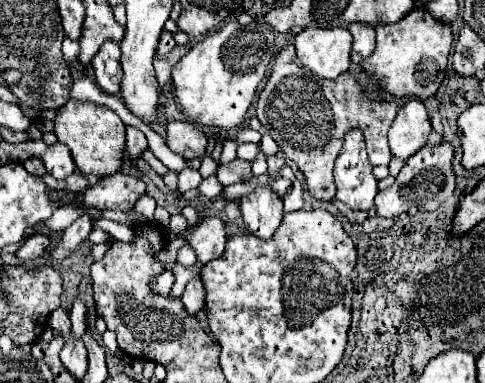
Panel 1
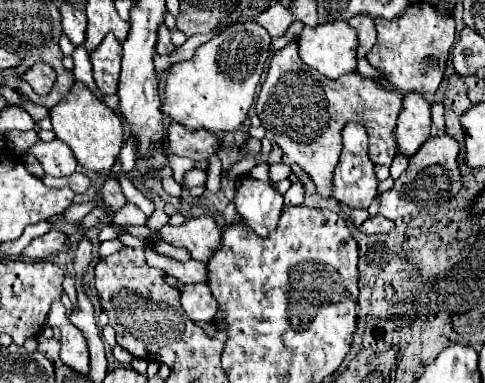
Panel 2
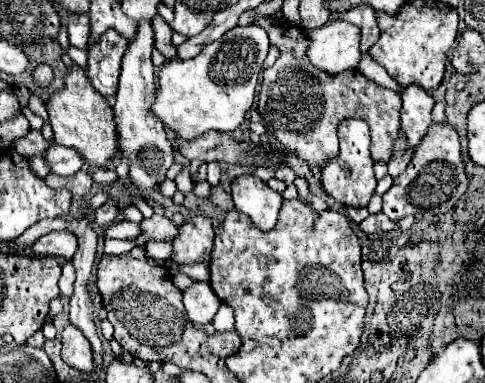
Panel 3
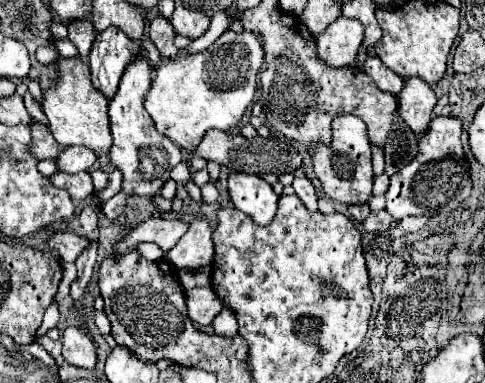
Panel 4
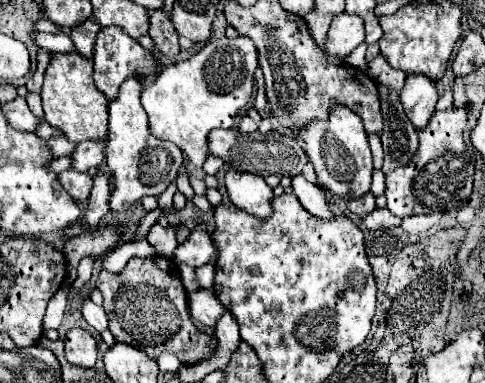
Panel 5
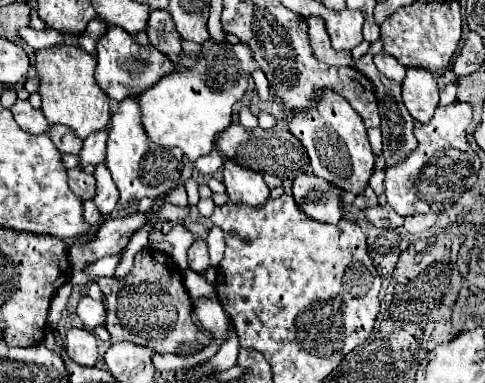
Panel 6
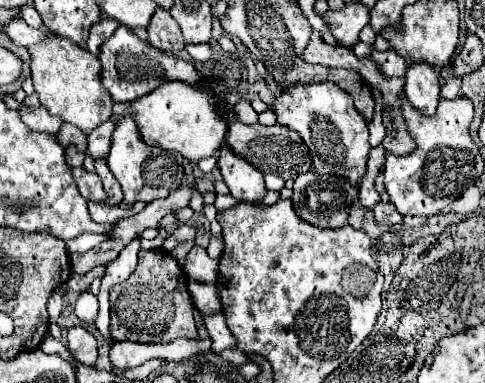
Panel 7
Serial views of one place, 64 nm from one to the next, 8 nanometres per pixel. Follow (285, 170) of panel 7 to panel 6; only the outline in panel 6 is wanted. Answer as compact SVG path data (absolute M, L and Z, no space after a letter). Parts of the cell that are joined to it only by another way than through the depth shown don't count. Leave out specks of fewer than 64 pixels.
M232 124L216 136L216 150L220 150L226 160L232 160L232 162L236 162L244 168L250 168L250 170L260 172L260 174L266 174L266 172L268 174L278 174L282 178L294 176L298 172L306 172L306 168L310 164L304 146L286 128L246 130L240 124Z

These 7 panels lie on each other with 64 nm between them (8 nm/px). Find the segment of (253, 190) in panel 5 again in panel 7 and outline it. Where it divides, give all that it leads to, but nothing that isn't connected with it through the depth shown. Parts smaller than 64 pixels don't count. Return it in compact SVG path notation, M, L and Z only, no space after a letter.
M228 148L220 150L218 168L226 186L230 188L230 194L236 200L258 202L266 196L262 172L252 168L248 162L240 160L240 156L236 156L234 152L228 152Z

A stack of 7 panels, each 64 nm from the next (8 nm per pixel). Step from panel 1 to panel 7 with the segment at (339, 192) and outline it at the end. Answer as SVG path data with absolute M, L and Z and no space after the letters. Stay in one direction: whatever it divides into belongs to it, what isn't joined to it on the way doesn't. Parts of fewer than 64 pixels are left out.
M312 84L280 90L274 112L278 122L300 134L310 150L314 172L320 176L346 178L352 186L360 186L366 174L370 144L368 126L352 104L352 96L340 92L334 84Z

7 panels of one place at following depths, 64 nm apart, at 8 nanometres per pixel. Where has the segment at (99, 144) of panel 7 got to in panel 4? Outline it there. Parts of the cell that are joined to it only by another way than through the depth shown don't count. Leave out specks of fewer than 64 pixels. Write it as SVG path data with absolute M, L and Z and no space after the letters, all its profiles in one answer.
M68 146L56 156L56 166L64 174L76 174L76 172L90 170L94 162L96 162L96 156L88 152L88 148L80 148L80 146Z

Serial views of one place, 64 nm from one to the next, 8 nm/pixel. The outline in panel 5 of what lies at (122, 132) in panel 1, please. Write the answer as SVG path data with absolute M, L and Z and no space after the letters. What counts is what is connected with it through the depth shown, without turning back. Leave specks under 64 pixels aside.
M78 52L54 54L46 68L40 96L46 122L58 128L70 142L108 142L108 98L94 86L92 62L88 58L82 58Z

